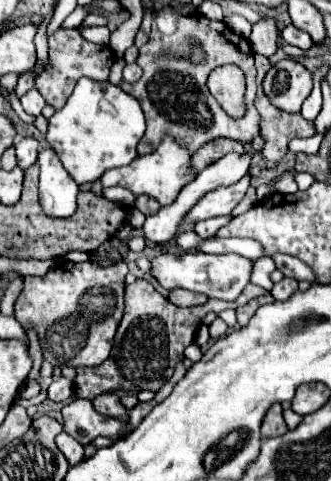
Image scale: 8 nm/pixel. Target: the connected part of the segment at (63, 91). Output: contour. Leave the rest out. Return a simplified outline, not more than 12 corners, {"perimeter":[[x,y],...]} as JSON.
{"perimeter":[[78,29],[48,37],[36,89],[62,109],[80,77],[108,81],[114,53]]}

